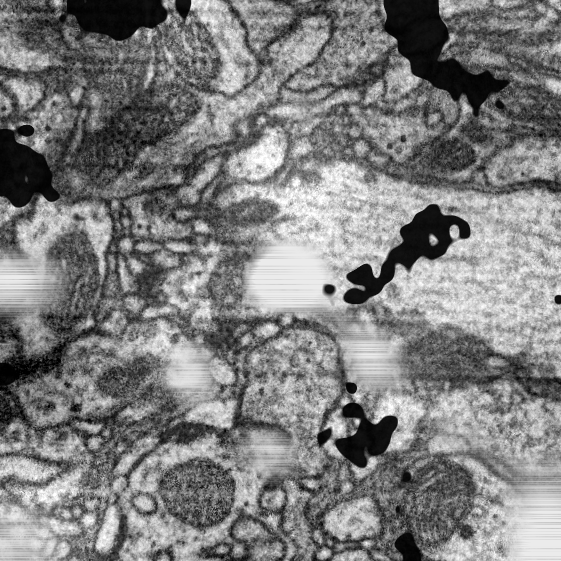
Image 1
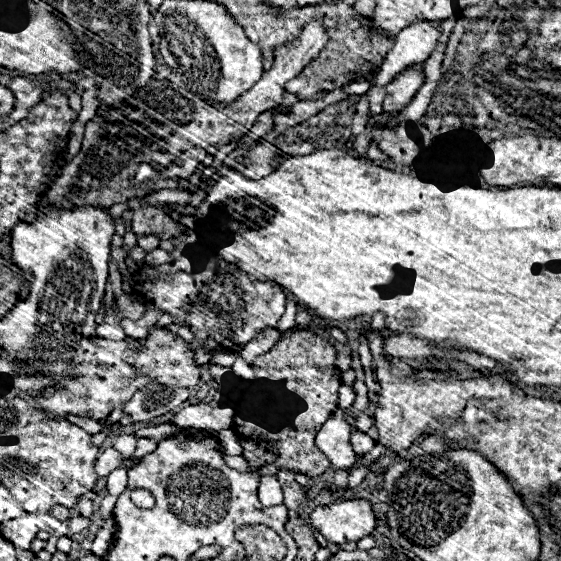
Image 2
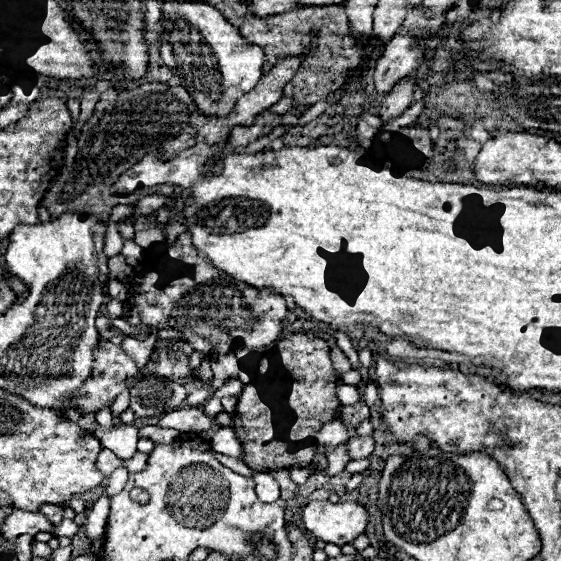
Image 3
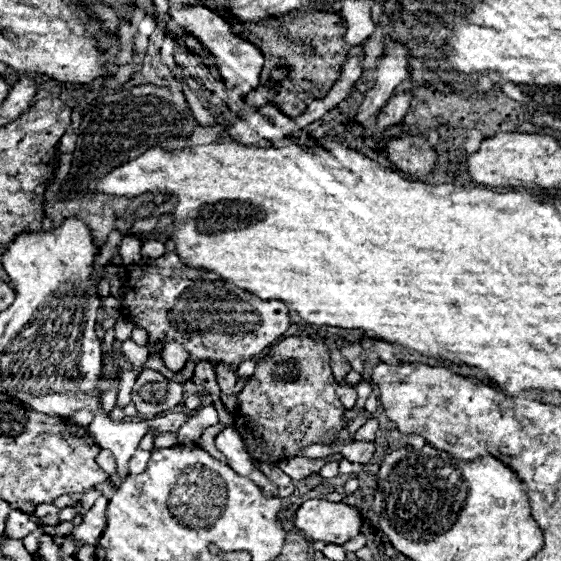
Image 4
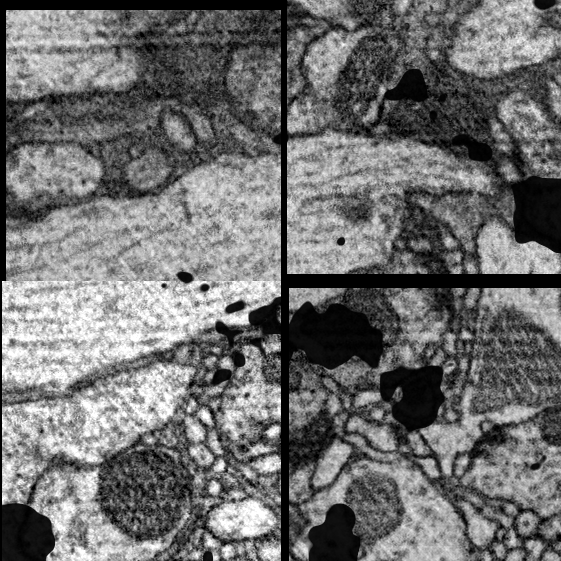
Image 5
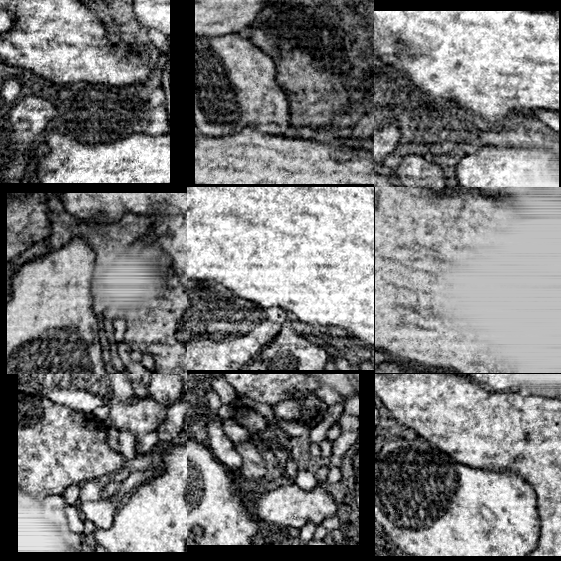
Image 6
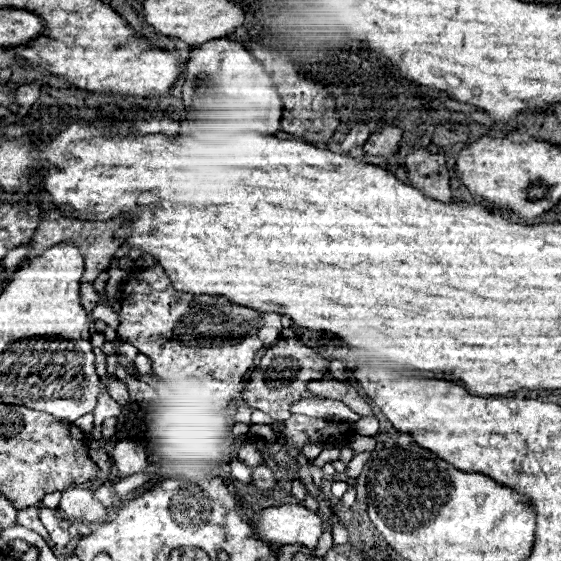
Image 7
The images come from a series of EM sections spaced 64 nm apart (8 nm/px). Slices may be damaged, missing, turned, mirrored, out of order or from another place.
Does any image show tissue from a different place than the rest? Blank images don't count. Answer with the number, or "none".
none

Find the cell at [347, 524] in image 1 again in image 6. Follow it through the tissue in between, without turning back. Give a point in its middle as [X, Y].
[290, 506]

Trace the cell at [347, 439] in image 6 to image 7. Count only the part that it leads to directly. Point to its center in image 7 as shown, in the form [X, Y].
[354, 469]

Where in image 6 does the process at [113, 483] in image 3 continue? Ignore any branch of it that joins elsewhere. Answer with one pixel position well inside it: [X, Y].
[49, 327]

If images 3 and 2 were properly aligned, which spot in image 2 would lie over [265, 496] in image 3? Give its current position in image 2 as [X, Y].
[265, 496]

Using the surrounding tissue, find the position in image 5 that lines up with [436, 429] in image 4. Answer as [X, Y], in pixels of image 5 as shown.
[126, 428]

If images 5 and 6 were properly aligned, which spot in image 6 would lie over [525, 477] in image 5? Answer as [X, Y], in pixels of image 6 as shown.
[60, 461]

